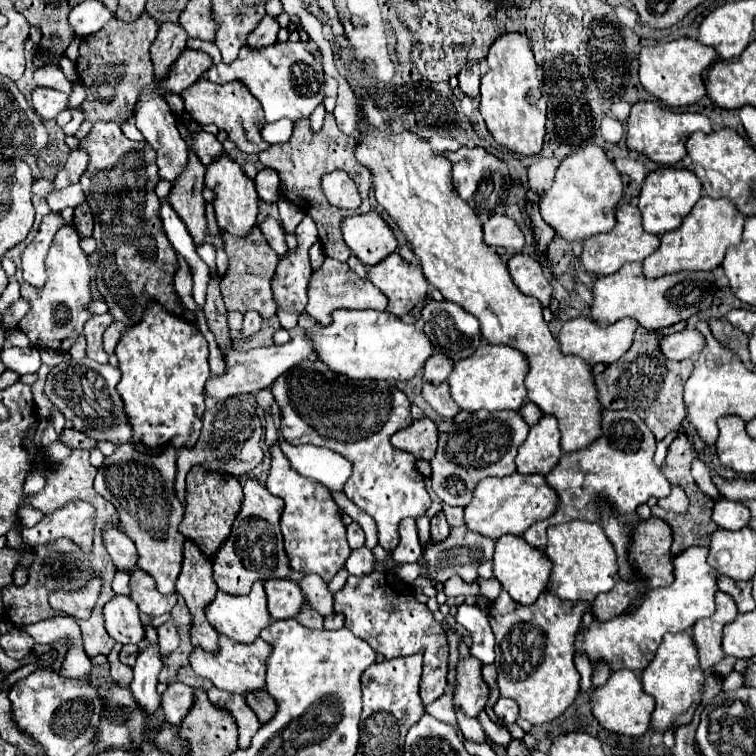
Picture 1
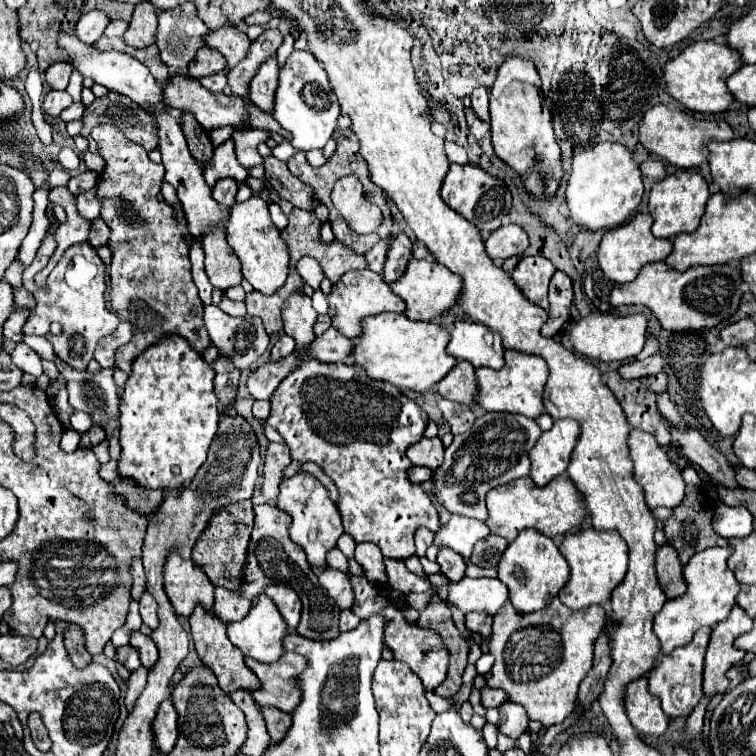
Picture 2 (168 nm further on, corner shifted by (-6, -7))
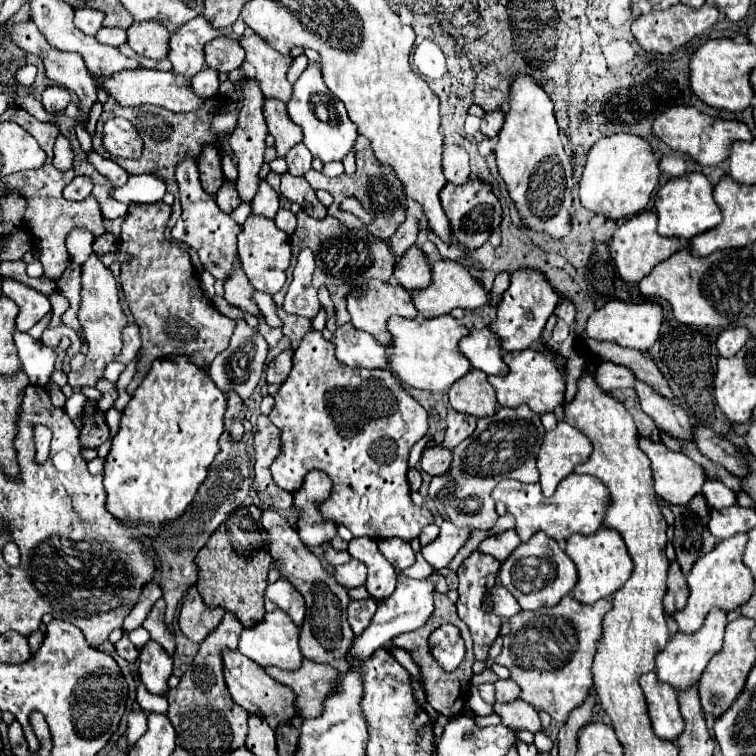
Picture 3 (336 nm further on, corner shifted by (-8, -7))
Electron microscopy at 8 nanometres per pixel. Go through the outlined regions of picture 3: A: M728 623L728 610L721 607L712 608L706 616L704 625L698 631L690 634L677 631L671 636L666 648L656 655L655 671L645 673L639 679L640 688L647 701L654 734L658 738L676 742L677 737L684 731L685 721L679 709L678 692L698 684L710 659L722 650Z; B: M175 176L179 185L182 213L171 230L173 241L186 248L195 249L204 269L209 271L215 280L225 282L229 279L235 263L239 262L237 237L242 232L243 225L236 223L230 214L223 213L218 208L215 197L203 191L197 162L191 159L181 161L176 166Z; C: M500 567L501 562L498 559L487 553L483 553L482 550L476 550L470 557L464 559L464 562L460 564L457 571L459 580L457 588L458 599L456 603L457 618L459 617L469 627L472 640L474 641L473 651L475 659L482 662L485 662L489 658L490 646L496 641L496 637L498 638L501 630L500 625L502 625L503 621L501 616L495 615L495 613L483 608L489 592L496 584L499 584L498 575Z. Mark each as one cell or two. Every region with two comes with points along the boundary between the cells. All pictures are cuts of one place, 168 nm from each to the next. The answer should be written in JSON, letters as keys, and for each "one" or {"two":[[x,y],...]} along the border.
{"A":{"two":[[655,671],[660,680],[667,682],[677,692]]},"B":"one","C":"one"}

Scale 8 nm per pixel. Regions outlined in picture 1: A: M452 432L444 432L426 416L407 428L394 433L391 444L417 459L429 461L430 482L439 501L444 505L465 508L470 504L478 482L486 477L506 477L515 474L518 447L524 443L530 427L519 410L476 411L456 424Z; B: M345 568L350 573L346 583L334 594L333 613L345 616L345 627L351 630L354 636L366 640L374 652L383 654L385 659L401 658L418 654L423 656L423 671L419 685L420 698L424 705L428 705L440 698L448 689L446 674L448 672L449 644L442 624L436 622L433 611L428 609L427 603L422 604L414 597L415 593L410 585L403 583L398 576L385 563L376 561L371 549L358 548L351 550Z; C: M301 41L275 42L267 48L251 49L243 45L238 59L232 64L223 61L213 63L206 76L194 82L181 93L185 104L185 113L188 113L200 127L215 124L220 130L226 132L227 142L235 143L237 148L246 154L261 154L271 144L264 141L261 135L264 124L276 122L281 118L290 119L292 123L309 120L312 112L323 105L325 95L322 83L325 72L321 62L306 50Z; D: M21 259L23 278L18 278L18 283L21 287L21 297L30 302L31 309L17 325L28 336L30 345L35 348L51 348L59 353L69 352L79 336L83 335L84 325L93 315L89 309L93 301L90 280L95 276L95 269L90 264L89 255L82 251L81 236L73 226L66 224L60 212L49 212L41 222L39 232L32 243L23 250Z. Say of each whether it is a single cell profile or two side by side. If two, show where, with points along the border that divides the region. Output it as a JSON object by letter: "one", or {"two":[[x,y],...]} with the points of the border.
{"A":{"two":[[440,429],[436,449],[429,461]]},"B":{"two":[[376,561],[370,572],[360,576],[350,575]]},"C":{"two":[[206,76],[215,83],[225,83],[233,79],[240,80],[258,100],[266,123]]},"D":{"two":[[66,225],[55,233],[46,253],[45,283],[37,288],[22,278]]}}

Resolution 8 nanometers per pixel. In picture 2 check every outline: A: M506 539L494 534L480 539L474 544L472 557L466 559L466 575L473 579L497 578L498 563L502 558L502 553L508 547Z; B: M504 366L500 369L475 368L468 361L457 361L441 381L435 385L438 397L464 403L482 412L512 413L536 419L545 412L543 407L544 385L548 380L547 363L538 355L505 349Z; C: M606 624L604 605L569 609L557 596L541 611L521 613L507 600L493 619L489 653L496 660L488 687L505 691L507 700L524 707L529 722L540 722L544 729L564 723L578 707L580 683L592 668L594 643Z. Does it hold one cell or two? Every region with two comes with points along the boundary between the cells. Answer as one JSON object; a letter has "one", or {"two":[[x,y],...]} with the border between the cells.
{"A":{"two":[[471,557],[472,562],[478,566],[486,568],[495,567]]},"B":{"two":[[475,368],[476,387],[473,397],[477,406]]},"C":"one"}

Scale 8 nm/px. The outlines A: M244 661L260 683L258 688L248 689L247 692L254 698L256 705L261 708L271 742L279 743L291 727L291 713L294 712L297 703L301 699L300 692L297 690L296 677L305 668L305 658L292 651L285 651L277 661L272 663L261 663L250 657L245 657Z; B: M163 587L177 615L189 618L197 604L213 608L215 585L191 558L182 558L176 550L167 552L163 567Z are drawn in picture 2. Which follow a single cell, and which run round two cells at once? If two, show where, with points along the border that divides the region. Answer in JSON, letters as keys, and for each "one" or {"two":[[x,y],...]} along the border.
{"A":{"two":[[261,708],[267,706],[279,708],[290,714]]},"B":"one"}

